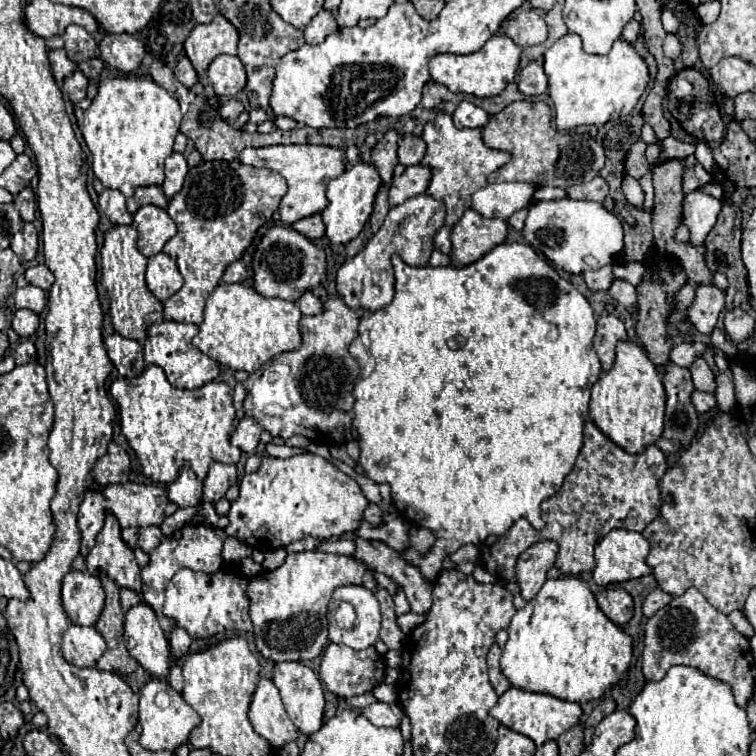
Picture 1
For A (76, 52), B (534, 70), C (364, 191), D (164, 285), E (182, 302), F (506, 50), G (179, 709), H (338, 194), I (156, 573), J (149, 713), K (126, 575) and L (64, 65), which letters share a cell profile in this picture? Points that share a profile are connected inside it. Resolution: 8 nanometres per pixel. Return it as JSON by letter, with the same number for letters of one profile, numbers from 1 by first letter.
{"A":1,"B":2,"C":3,"D":4,"E":5,"F":6,"G":7,"H":3,"I":8,"J":7,"K":9,"L":10}

